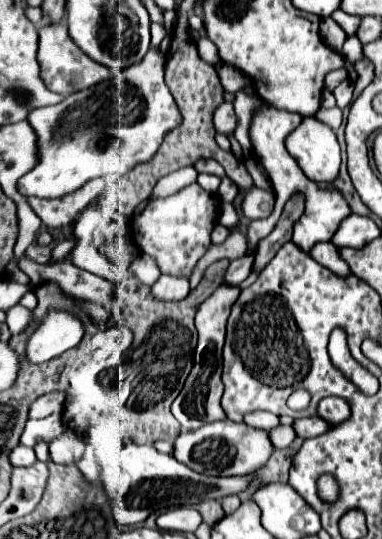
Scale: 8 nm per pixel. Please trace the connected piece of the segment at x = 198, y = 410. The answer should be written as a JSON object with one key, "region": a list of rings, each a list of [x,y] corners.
{"region":[[[219,286],[197,310],[195,316],[195,328],[199,332],[197,348],[195,348],[195,362],[191,368],[191,374],[187,376],[187,382],[181,390],[181,394],[175,398],[171,412],[181,422],[185,430],[201,428],[207,422],[225,420],[225,412],[221,408],[221,396],[223,396],[223,342],[225,342],[225,326],[227,318],[231,314],[231,306],[239,296],[239,288],[235,286]]]}

